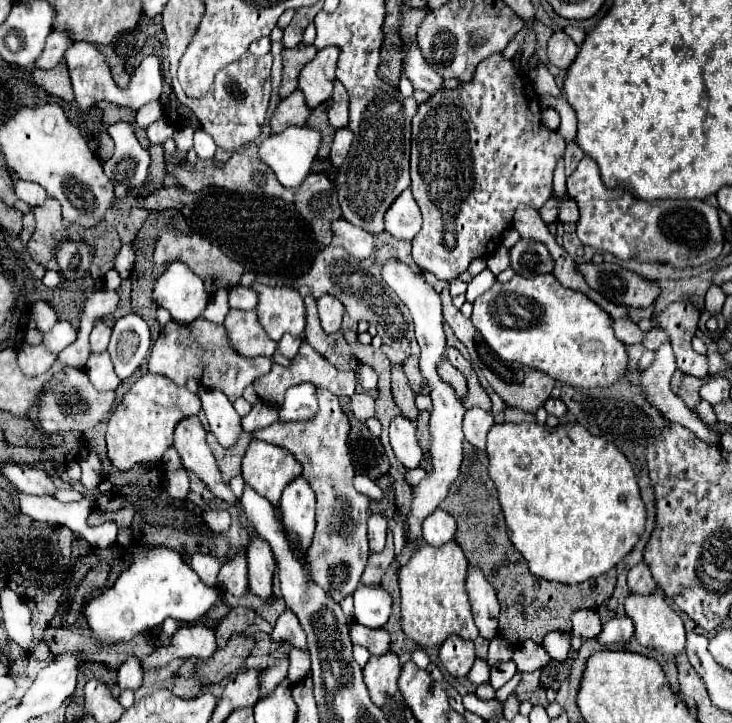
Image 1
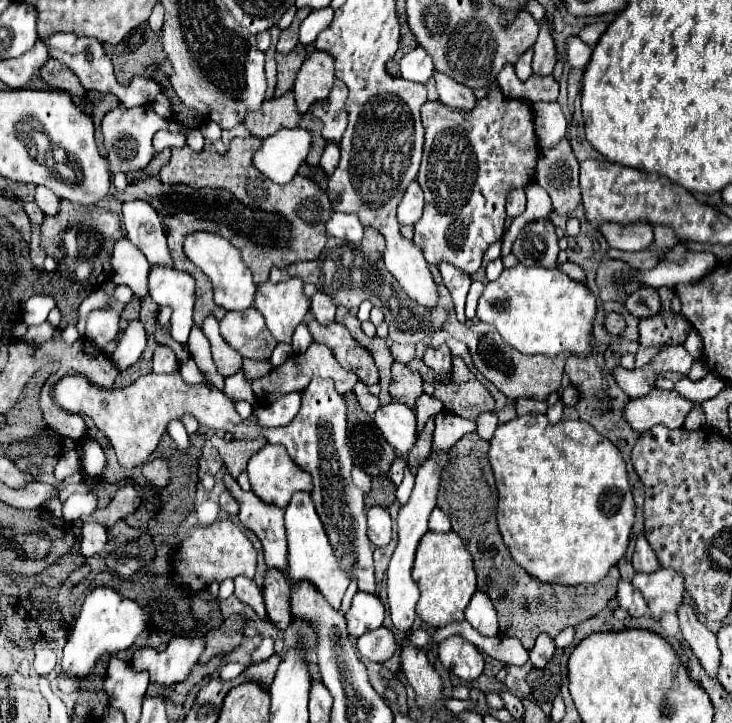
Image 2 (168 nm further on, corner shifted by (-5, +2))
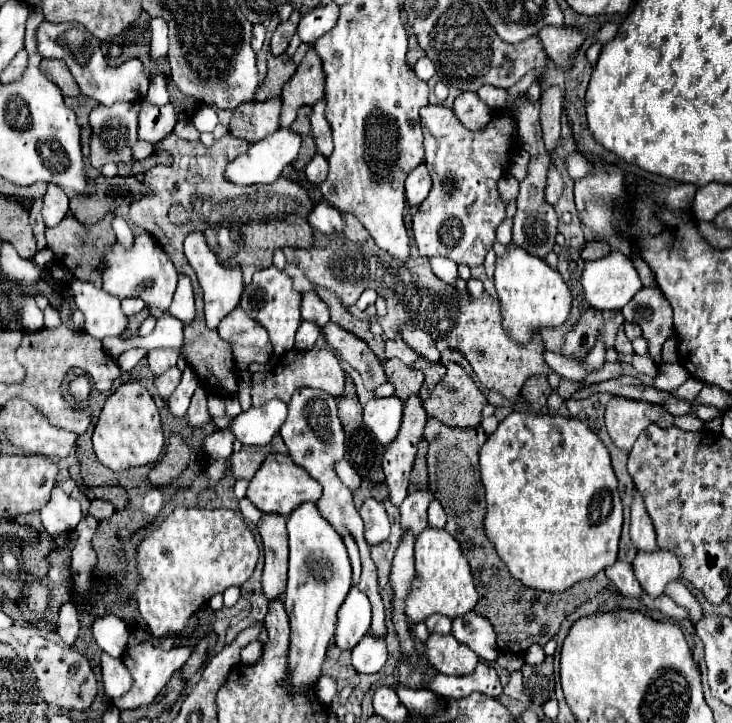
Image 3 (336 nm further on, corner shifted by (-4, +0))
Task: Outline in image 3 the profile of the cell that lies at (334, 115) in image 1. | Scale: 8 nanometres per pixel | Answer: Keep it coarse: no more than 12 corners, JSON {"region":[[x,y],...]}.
{"region":[[324,100],[314,104],[310,126],[318,154],[332,154]]}

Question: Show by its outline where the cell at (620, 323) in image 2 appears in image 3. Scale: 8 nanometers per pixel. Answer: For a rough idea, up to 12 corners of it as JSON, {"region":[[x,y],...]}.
{"region":[[584,310],[564,336],[562,356],[582,360],[604,326],[602,312]]}

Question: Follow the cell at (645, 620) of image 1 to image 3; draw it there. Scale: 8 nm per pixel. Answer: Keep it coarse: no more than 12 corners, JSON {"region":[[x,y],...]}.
{"region":[[640,550],[632,566],[650,596],[680,578],[672,550]]}

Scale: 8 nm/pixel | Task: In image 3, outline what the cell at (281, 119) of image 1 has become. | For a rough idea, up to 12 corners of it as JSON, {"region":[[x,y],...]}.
{"region":[[280,98],[232,110],[230,134],[254,144],[280,128]]}

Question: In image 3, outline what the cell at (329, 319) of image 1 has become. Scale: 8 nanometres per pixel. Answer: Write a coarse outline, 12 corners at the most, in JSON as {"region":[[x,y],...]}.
{"region":[[314,292],[302,294],[302,320],[324,328],[330,320],[326,304]]}

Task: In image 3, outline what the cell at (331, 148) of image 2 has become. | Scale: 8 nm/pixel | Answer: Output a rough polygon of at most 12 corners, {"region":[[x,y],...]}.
{"region":[[320,154],[304,168],[306,180],[322,184],[328,174],[326,160]]}

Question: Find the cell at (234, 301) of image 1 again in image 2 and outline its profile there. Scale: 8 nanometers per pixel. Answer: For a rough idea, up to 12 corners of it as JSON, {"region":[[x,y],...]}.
{"region":[[211,232],[189,234],[185,254],[209,276],[225,310],[253,306],[257,286],[241,254]]}

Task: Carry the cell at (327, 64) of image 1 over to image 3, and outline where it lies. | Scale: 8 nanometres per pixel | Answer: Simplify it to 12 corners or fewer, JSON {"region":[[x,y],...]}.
{"region":[[310,48],[284,84],[280,128],[324,94],[318,54]]}

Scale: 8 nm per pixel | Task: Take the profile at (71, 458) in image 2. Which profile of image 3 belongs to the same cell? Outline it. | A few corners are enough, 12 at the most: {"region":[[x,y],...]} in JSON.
{"region":[[56,486],[40,510],[44,528],[60,534],[82,518],[78,500]]}

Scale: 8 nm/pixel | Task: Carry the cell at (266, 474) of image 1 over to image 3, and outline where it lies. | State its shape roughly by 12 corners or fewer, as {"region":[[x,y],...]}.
{"region":[[268,454],[246,498],[288,516],[322,486],[290,456]]}

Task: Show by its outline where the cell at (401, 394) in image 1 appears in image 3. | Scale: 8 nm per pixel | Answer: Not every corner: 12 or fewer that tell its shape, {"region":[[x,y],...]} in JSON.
{"region":[[398,358],[386,360],[388,382],[396,396],[406,402],[418,394],[424,374],[402,364]]}

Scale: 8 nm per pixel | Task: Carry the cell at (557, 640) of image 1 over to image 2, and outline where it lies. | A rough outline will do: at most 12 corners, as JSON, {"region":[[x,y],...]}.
{"region":[[541,634],[529,652],[535,668],[545,668],[555,652],[555,640]]}

